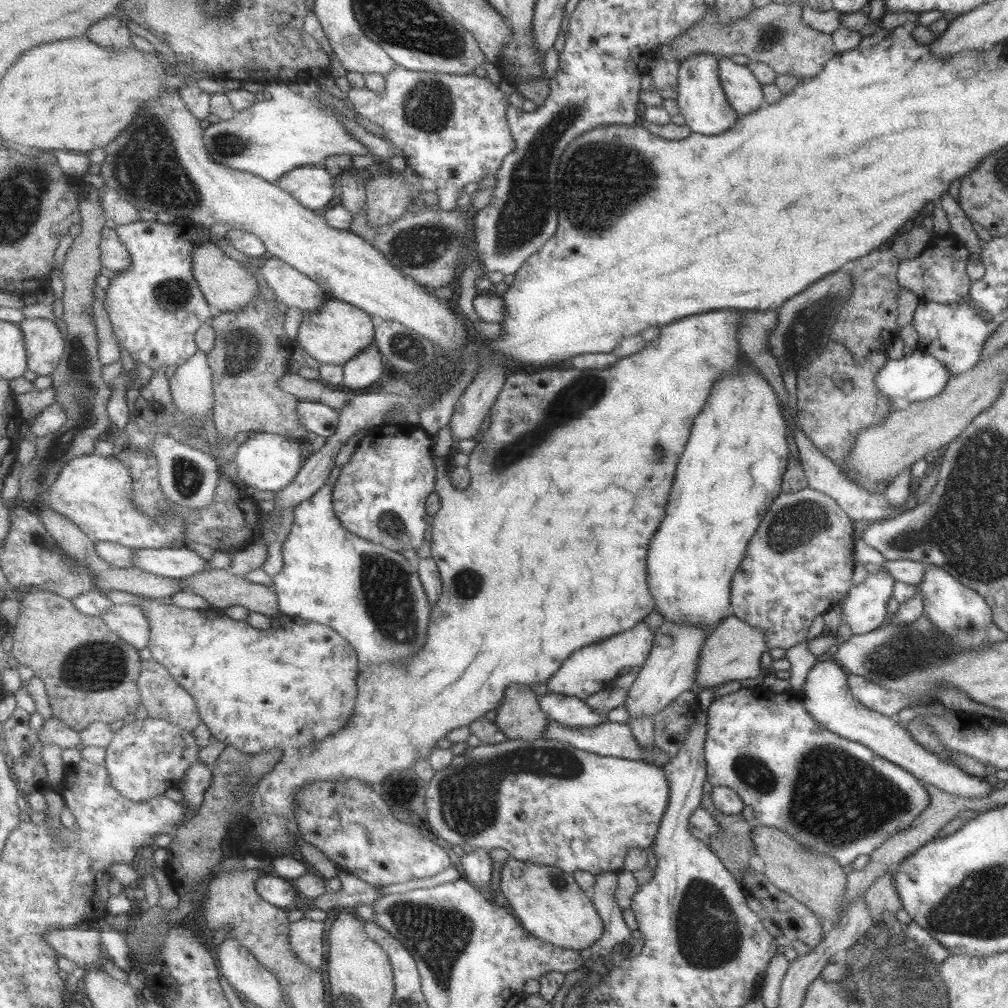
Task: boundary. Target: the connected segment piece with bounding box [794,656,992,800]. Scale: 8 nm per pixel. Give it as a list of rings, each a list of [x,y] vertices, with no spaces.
[[[825,656],[809,670],[803,690],[794,693],[801,700],[805,712],[817,725],[840,738],[862,744],[877,756],[909,771],[909,774],[917,780],[929,783],[951,796],[981,800],[991,792],[991,786],[983,779],[968,775],[953,761],[943,761],[913,741],[911,735],[905,731],[903,723],[895,723],[889,717],[861,705],[850,694],[846,676],[847,673],[834,662],[832,657]]]

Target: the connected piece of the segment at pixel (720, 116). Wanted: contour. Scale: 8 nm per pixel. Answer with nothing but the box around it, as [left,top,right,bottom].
[677,54,738,136]

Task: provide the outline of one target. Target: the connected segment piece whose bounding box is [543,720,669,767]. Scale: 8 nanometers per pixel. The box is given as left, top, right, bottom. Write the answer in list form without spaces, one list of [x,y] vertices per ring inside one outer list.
[[[605,720],[601,724],[595,724],[591,728],[565,728],[561,726],[559,722],[549,721],[547,728],[545,728],[545,734],[543,734],[544,740],[553,740],[570,744],[577,750],[586,750],[590,753],[598,755],[605,755],[608,757],[625,758],[627,760],[642,760],[643,757],[647,757],[652,760],[652,764],[662,767],[668,760],[664,752],[661,752],[656,746],[650,746],[650,748],[640,748],[637,741],[633,739],[633,734],[630,732],[630,726],[626,723],[611,722],[611,720]]]

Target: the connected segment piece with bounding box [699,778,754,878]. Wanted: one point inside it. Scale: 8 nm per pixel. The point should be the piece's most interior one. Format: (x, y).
(731, 845)

